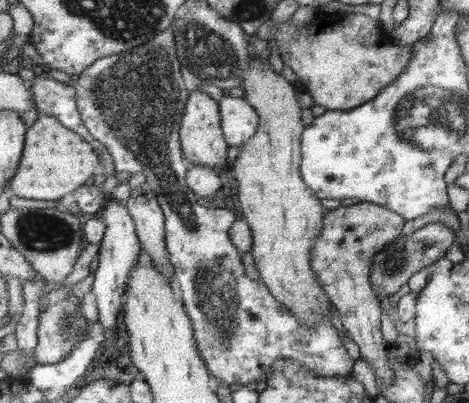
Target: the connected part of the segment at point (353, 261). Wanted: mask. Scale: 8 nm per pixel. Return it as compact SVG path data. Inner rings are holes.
M360 202L339 205L324 217L322 233L314 240L311 266L325 286L326 293L340 314L340 321L348 336L360 349L361 358L371 365L376 381L393 386L395 371L389 363L389 346L381 332L383 308L378 292L372 283L374 258L400 236L406 218L386 206Z

